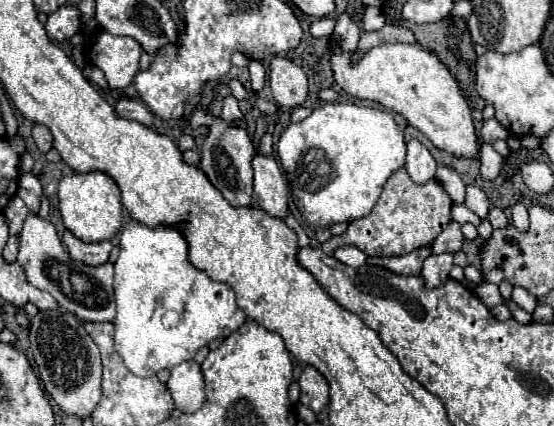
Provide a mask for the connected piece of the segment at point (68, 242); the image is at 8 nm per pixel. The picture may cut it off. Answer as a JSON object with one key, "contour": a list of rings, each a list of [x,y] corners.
{"contour":[[[69,230],[63,232],[63,242],[73,260],[79,260],[89,266],[105,264],[109,260],[109,252],[113,248],[111,242],[83,242],[83,240],[75,238]]]}

